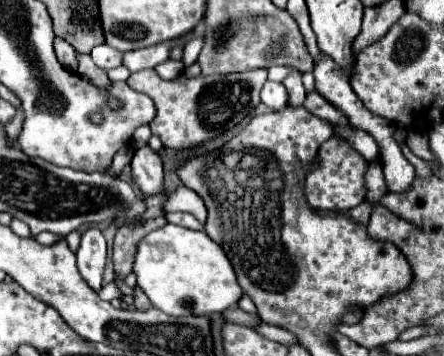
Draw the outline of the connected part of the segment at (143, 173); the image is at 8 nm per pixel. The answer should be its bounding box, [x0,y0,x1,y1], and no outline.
[132,145,164,195]

